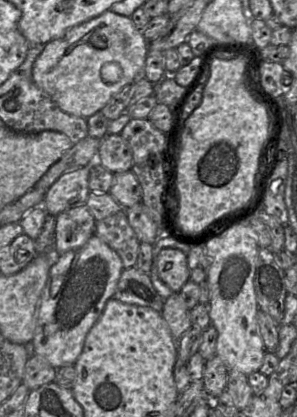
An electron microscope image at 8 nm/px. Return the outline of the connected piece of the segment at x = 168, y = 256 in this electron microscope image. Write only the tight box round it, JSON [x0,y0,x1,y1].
[157,248,190,292]

